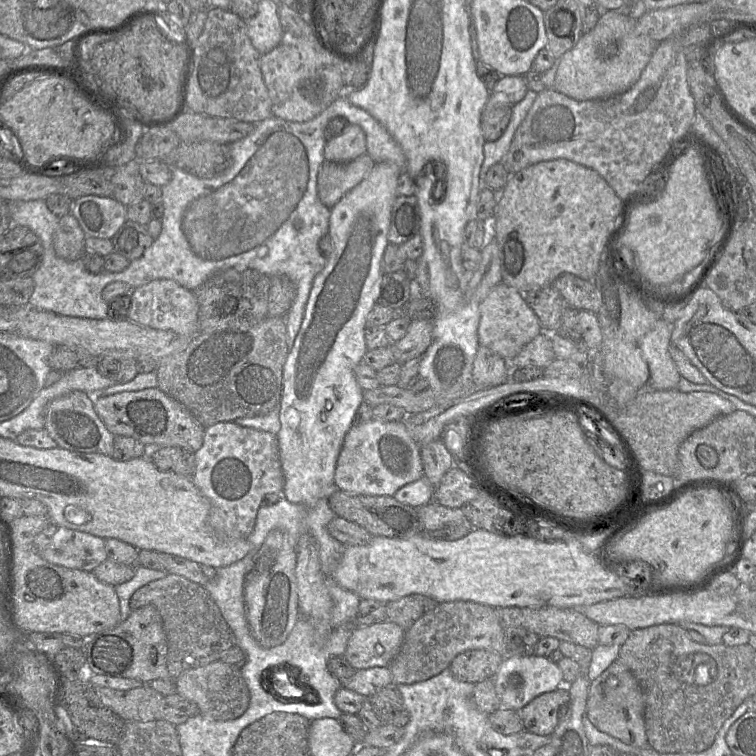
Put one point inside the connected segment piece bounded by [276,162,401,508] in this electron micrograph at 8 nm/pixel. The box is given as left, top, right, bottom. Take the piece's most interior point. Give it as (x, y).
(320, 396)

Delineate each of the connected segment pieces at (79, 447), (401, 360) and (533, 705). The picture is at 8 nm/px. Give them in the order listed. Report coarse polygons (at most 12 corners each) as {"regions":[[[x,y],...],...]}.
{"regions":[[[93,395],[47,405],[43,429],[58,448],[112,455],[115,436]],[[433,319],[411,320],[393,343],[396,363],[421,357],[432,343]],[[570,691],[537,696],[518,711],[524,731],[552,735]]]}

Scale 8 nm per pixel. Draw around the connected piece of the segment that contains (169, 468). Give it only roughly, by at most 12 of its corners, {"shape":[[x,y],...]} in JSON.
{"shape":[[161,447],[151,462],[162,472],[192,478],[195,454]]}

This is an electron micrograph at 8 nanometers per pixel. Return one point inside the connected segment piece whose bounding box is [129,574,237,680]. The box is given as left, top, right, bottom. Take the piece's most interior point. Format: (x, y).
(197, 634)

